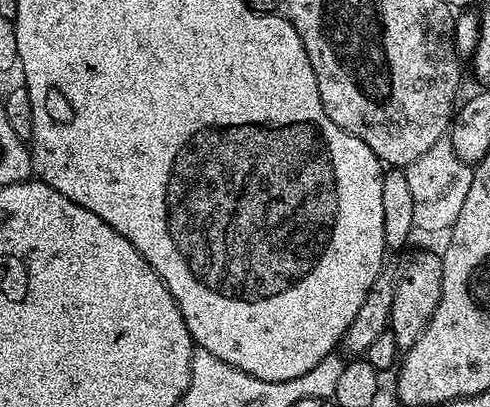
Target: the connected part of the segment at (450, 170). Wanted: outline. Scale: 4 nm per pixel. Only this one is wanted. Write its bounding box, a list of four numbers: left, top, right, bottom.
[405,136,474,234]

